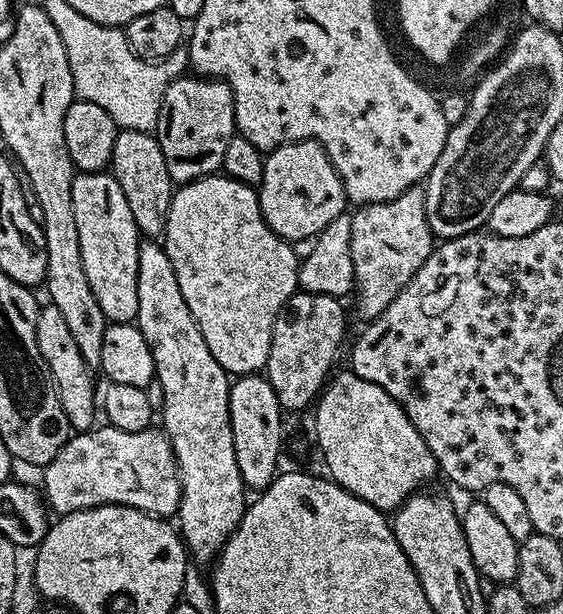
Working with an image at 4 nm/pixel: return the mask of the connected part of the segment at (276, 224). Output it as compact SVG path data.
M298 140L282 144L266 153L263 162L263 181L257 186L259 205L265 222L288 242L307 240L319 235L333 222L333 218L344 215L349 201L345 186L327 156L316 140Z

